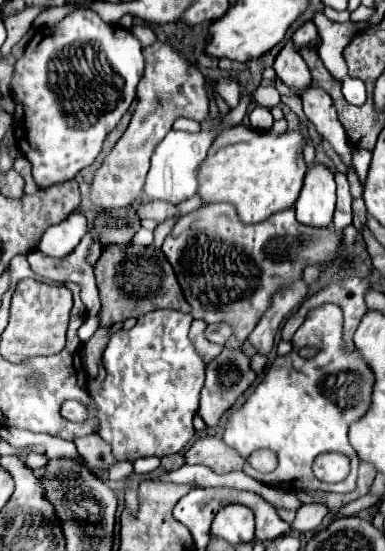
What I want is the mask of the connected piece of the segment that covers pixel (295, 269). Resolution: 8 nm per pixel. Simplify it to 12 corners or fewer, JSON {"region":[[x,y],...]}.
{"region":[[204,204],[162,252],[190,314],[244,342],[272,294],[340,238],[294,208]]}

